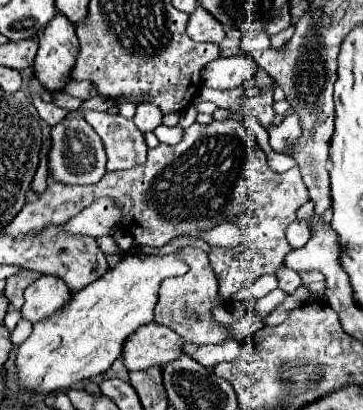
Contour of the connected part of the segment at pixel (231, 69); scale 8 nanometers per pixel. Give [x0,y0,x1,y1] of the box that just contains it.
[202,54,256,90]

